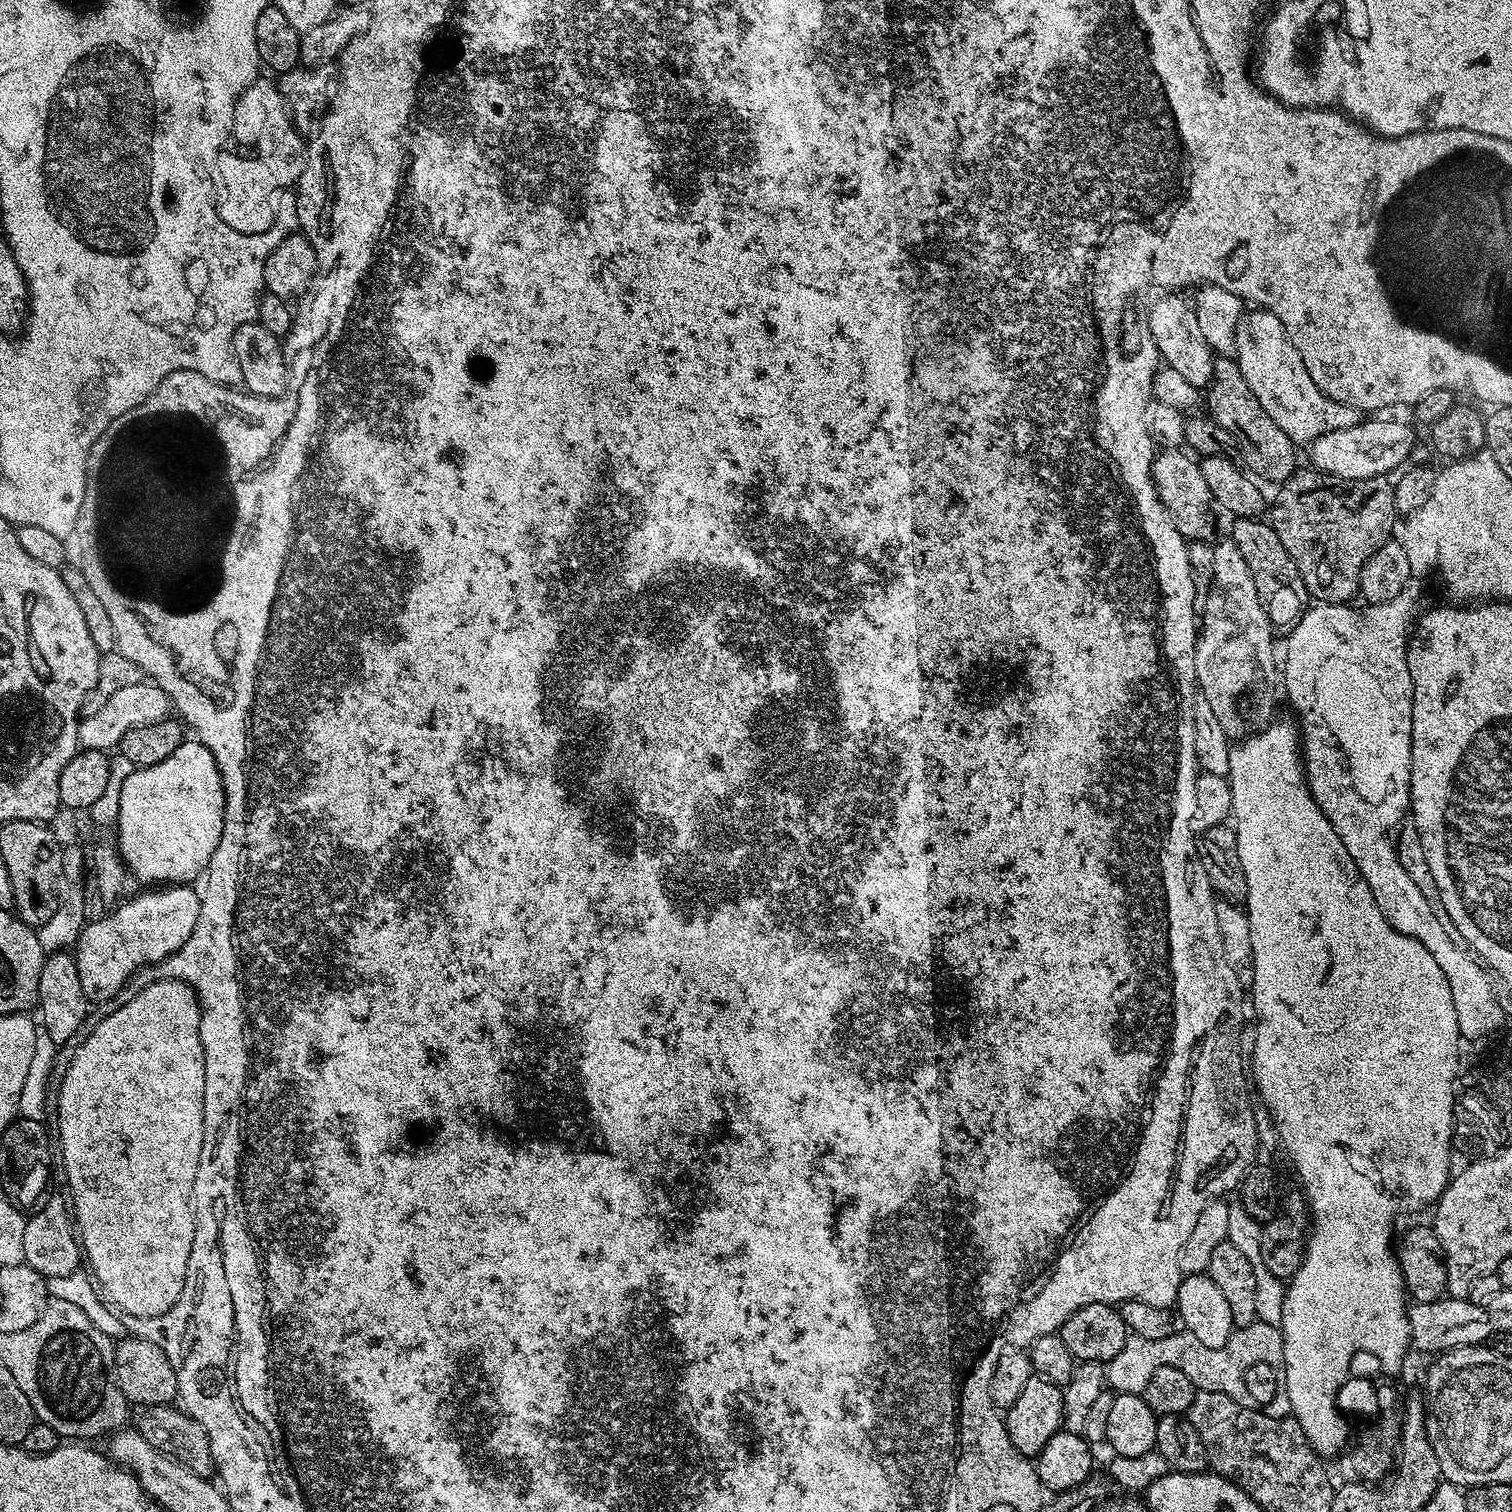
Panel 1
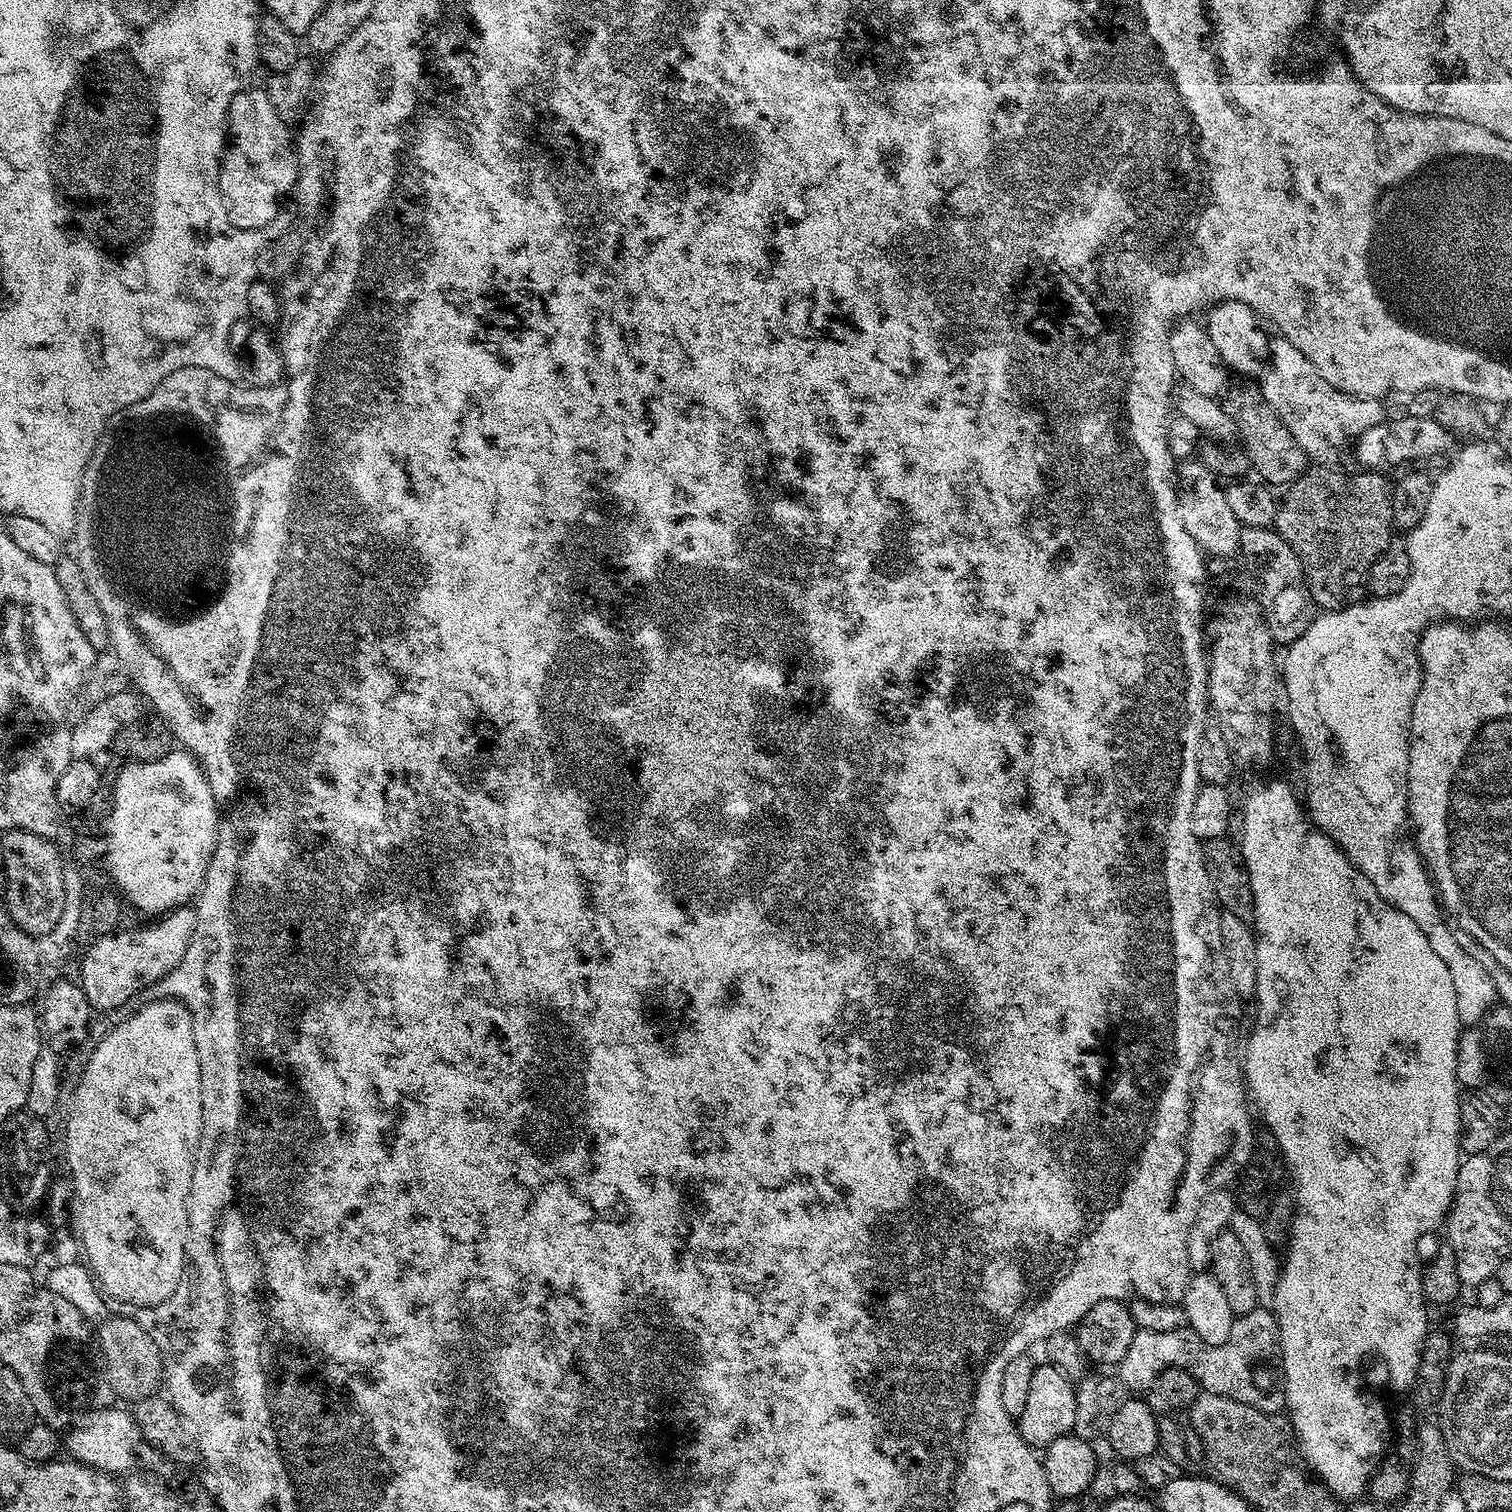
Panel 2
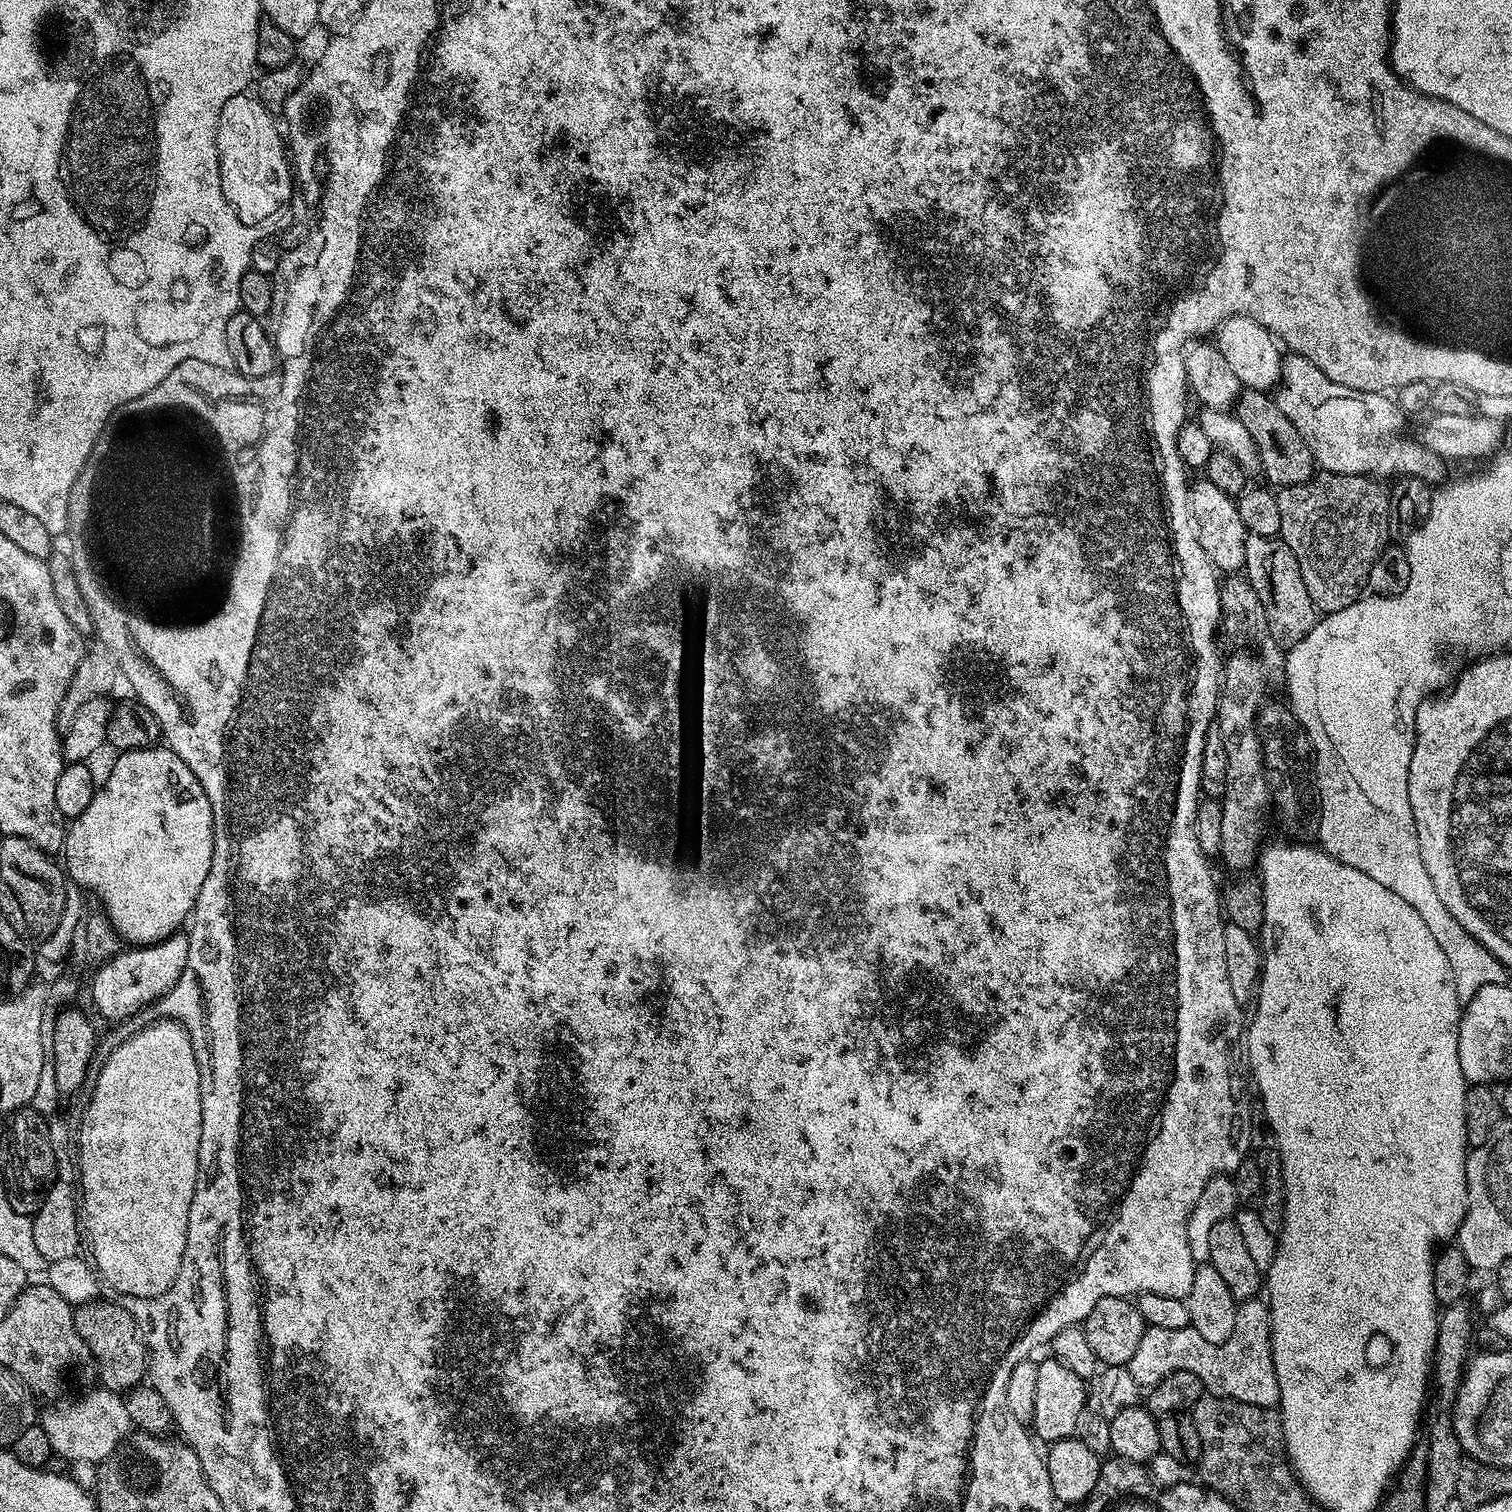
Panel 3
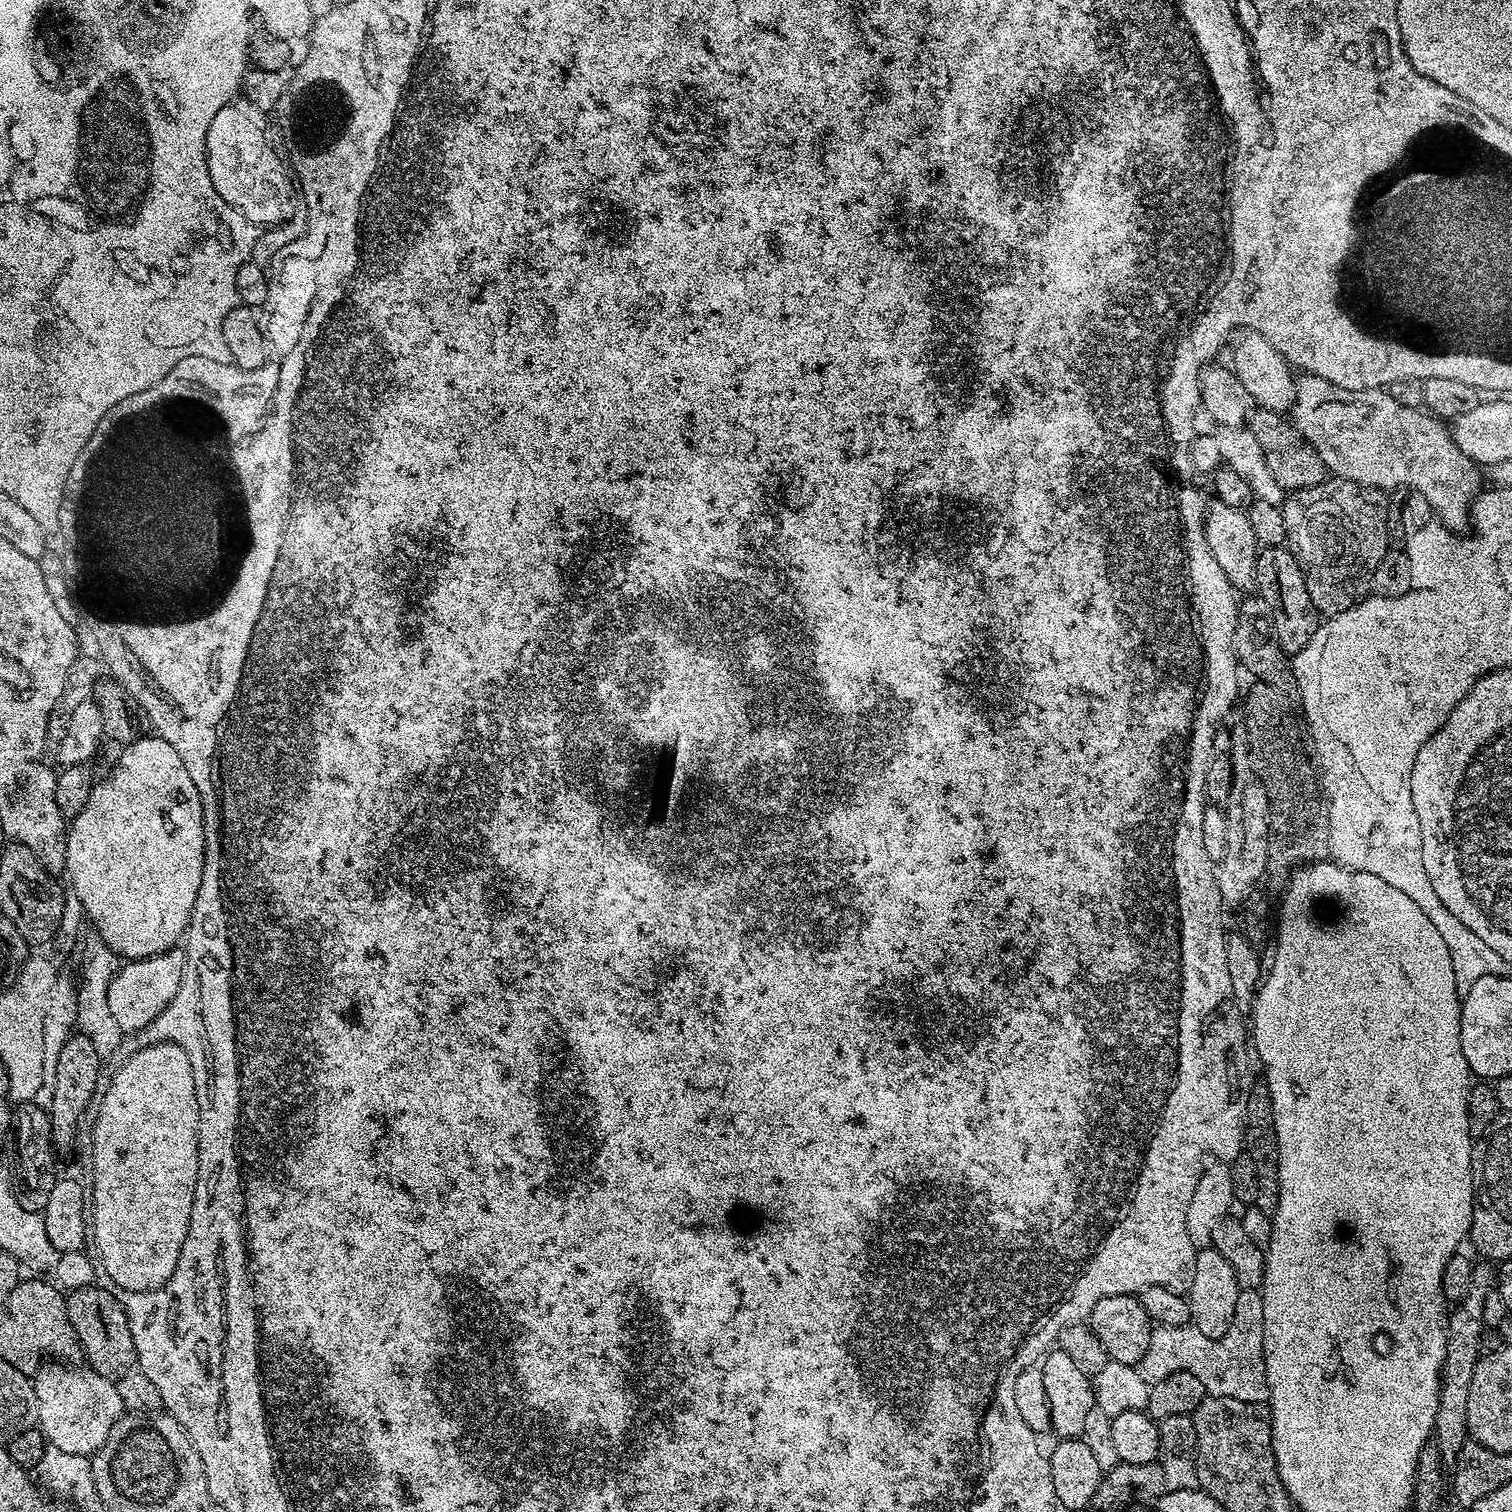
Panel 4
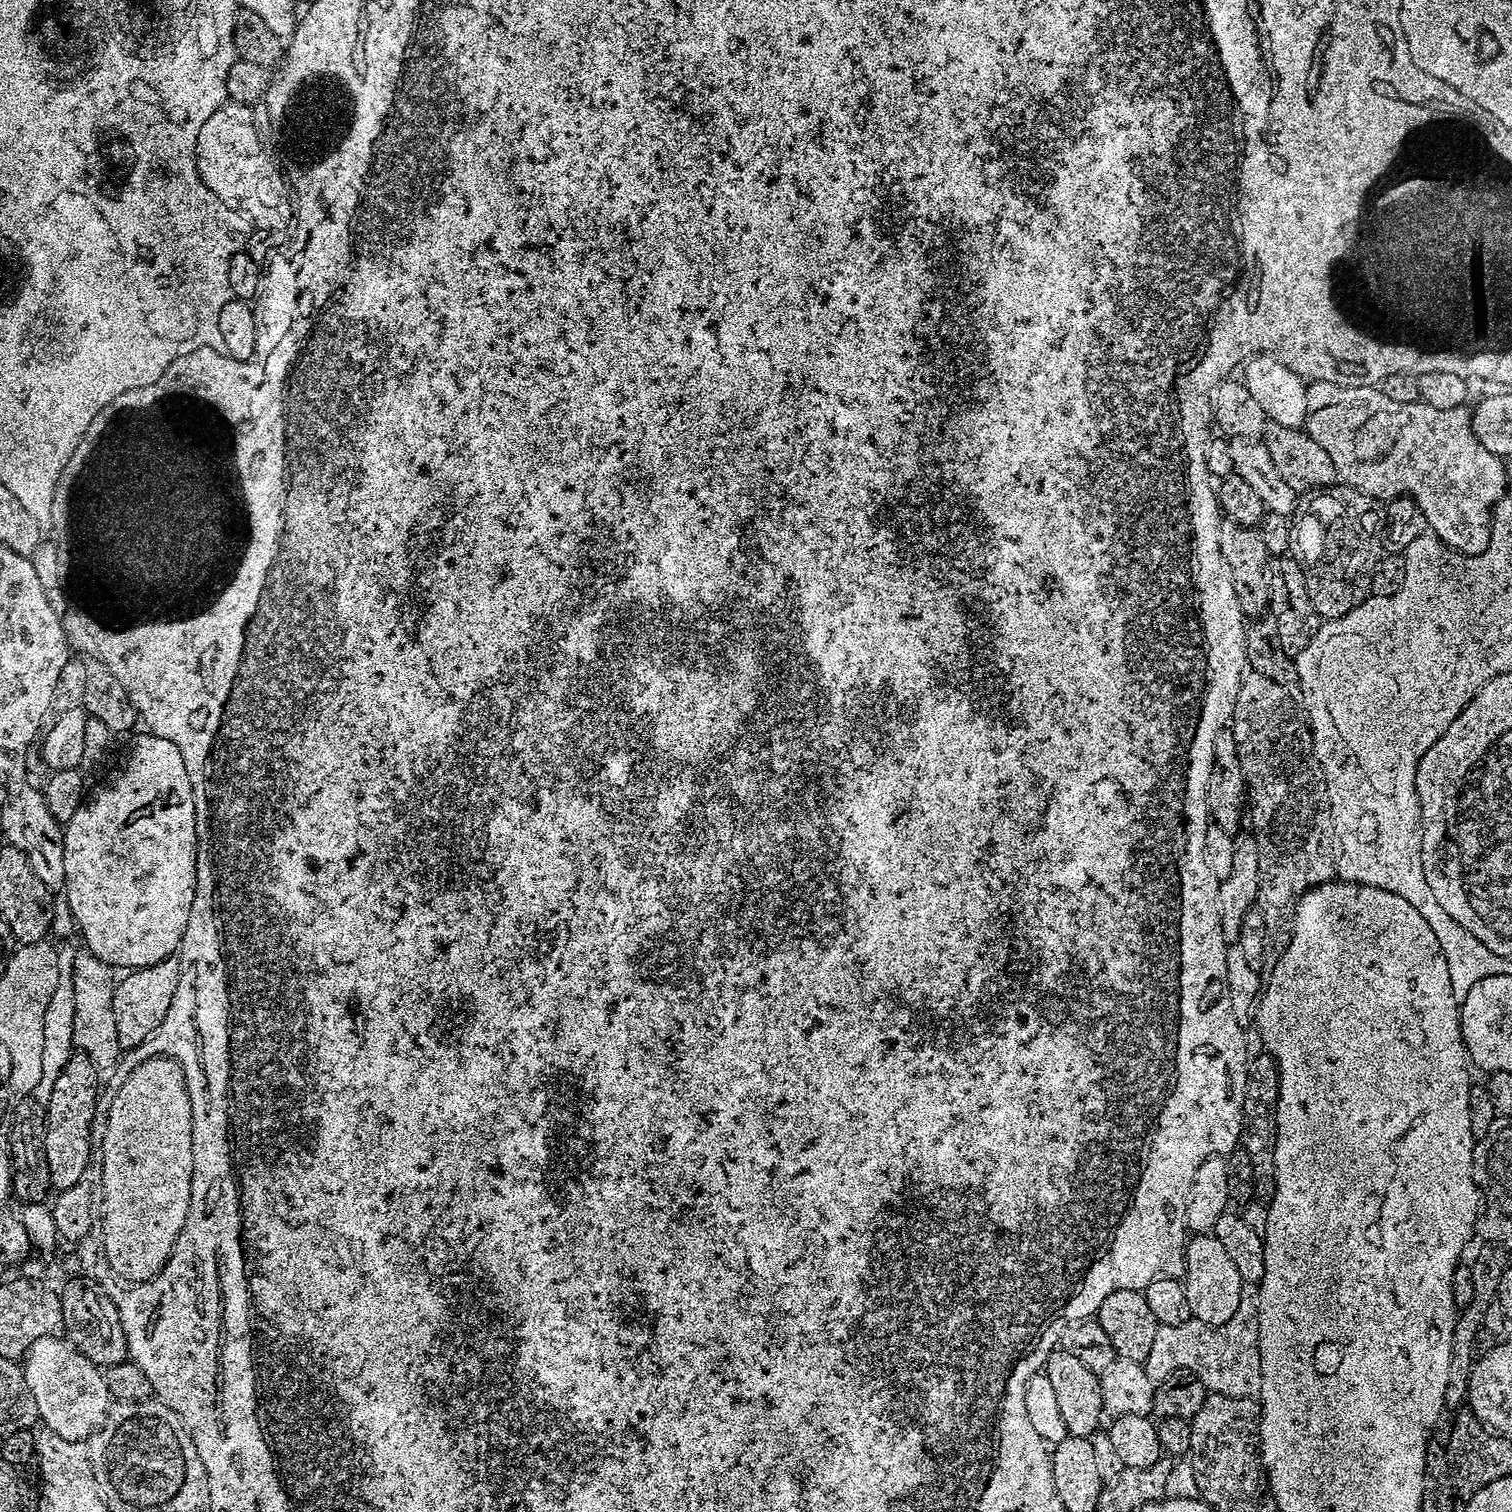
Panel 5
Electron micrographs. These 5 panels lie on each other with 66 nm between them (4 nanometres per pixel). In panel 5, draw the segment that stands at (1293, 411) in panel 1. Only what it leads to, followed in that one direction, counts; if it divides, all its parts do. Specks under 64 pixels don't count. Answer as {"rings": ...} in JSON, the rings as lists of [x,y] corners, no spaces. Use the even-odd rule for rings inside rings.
{"rings":[[[1321,380],[1308,384],[1306,406],[1308,407],[1308,419],[1306,421],[1308,435],[1314,438],[1314,442],[1318,442],[1318,446],[1322,446],[1322,450],[1326,450],[1326,454],[1330,454],[1330,462],[1334,462],[1334,470],[1337,477],[1347,487],[1358,490],[1367,496],[1373,496],[1378,502],[1387,502],[1397,498],[1413,500],[1426,518],[1428,532],[1431,535],[1437,536],[1448,548],[1462,553],[1463,556],[1476,556],[1482,550],[1486,550],[1486,546],[1492,537],[1492,509],[1496,507],[1496,503],[1509,491],[1508,472],[1504,469],[1505,461],[1488,450],[1474,434],[1472,429],[1472,412],[1467,407],[1453,406],[1450,408],[1439,408],[1433,404],[1425,404],[1423,402],[1403,404],[1402,402],[1394,402],[1391,398],[1386,398],[1386,394],[1382,394],[1379,387],[1376,386],[1371,388],[1355,388],[1354,386],[1342,386],[1341,384],[1322,382]]]}

